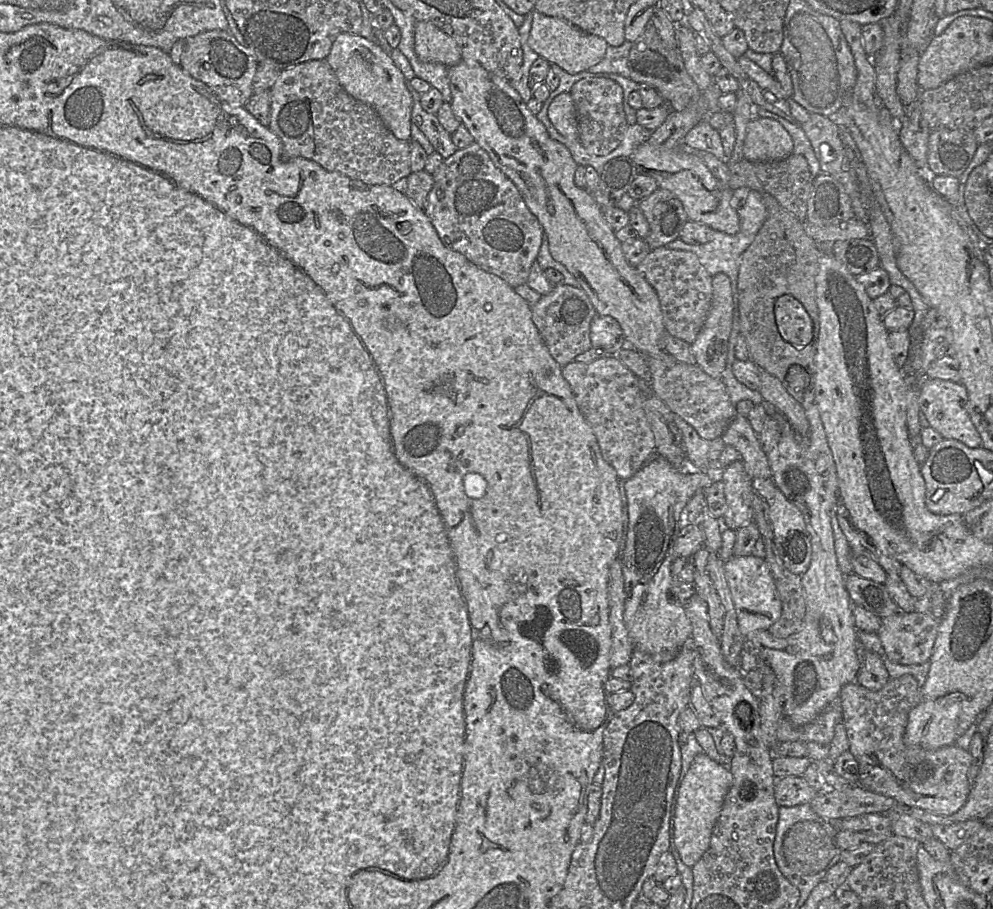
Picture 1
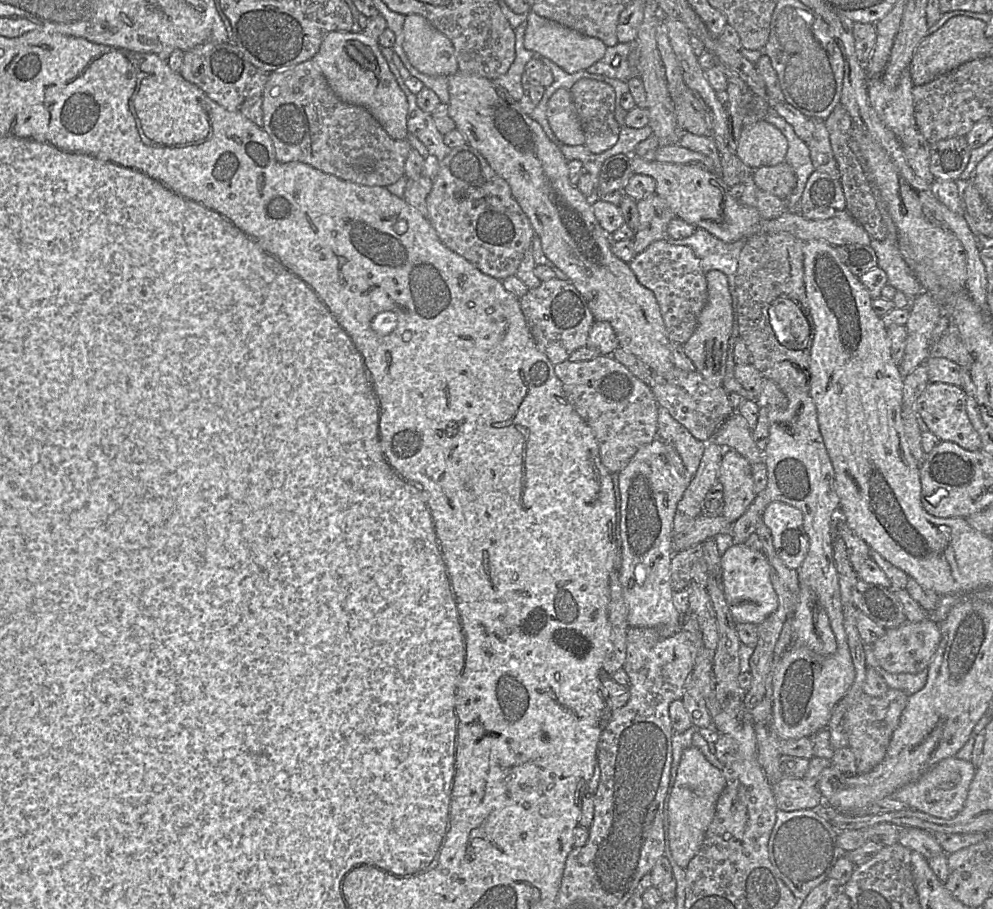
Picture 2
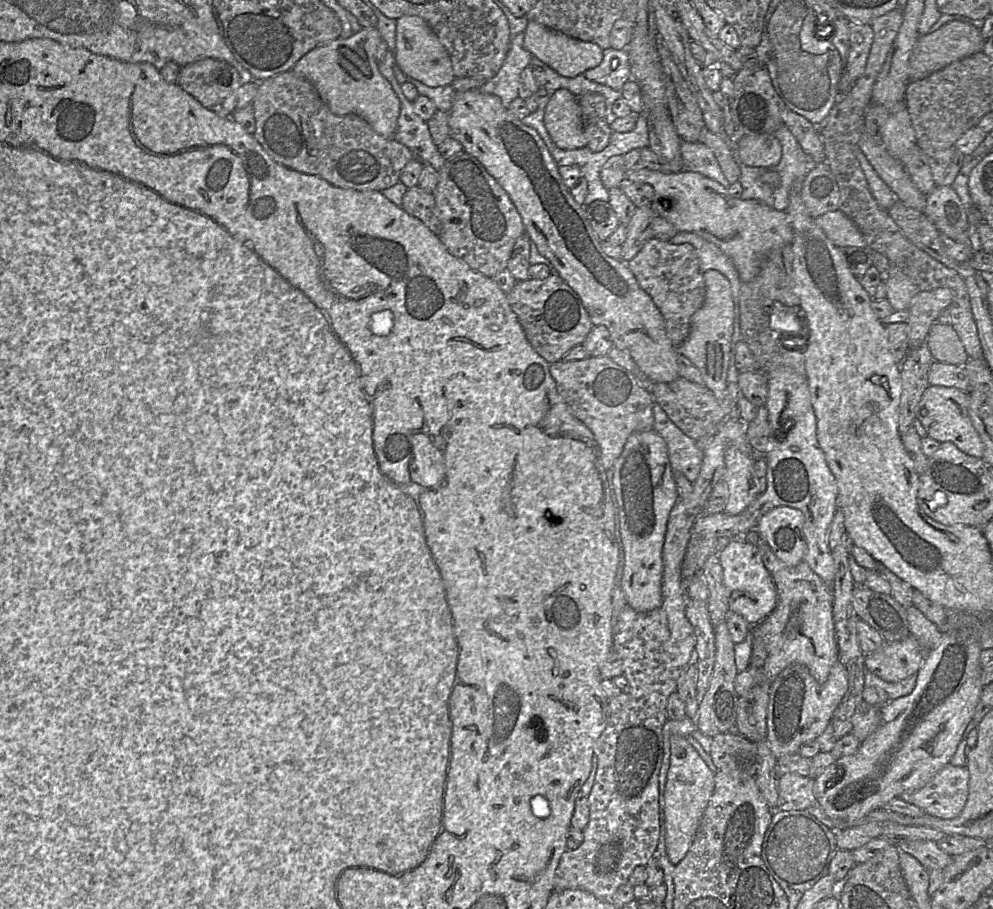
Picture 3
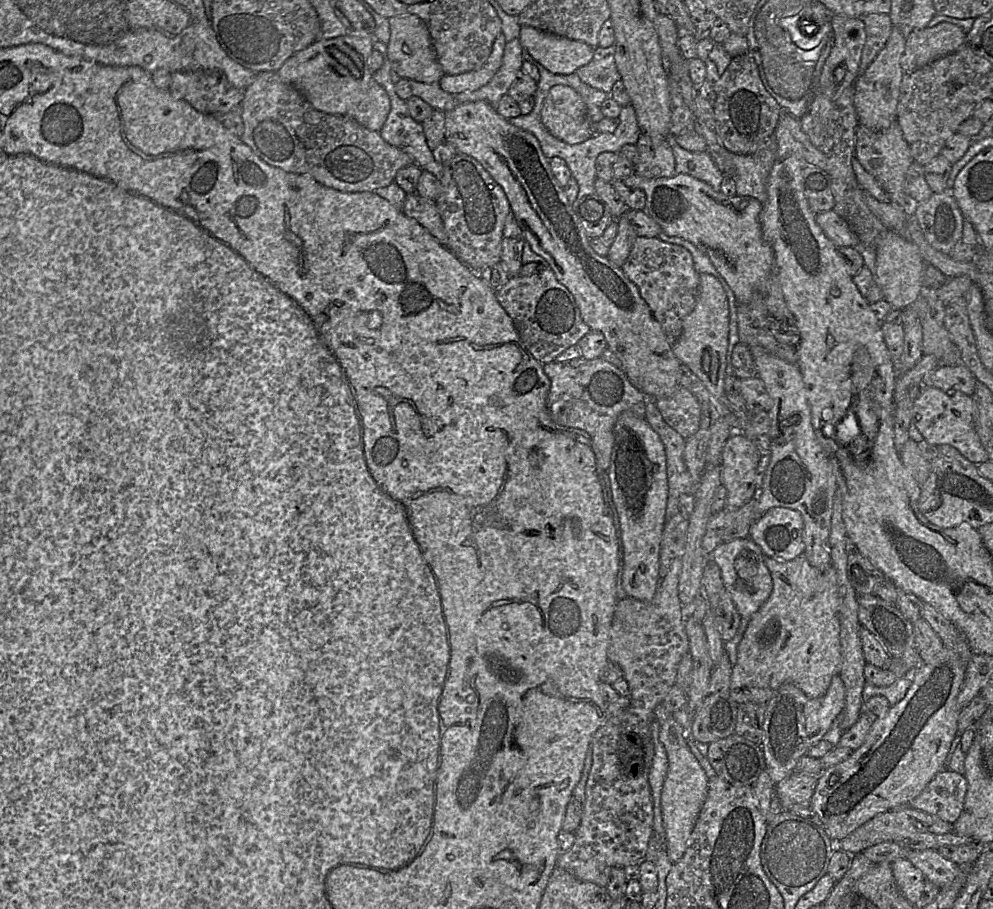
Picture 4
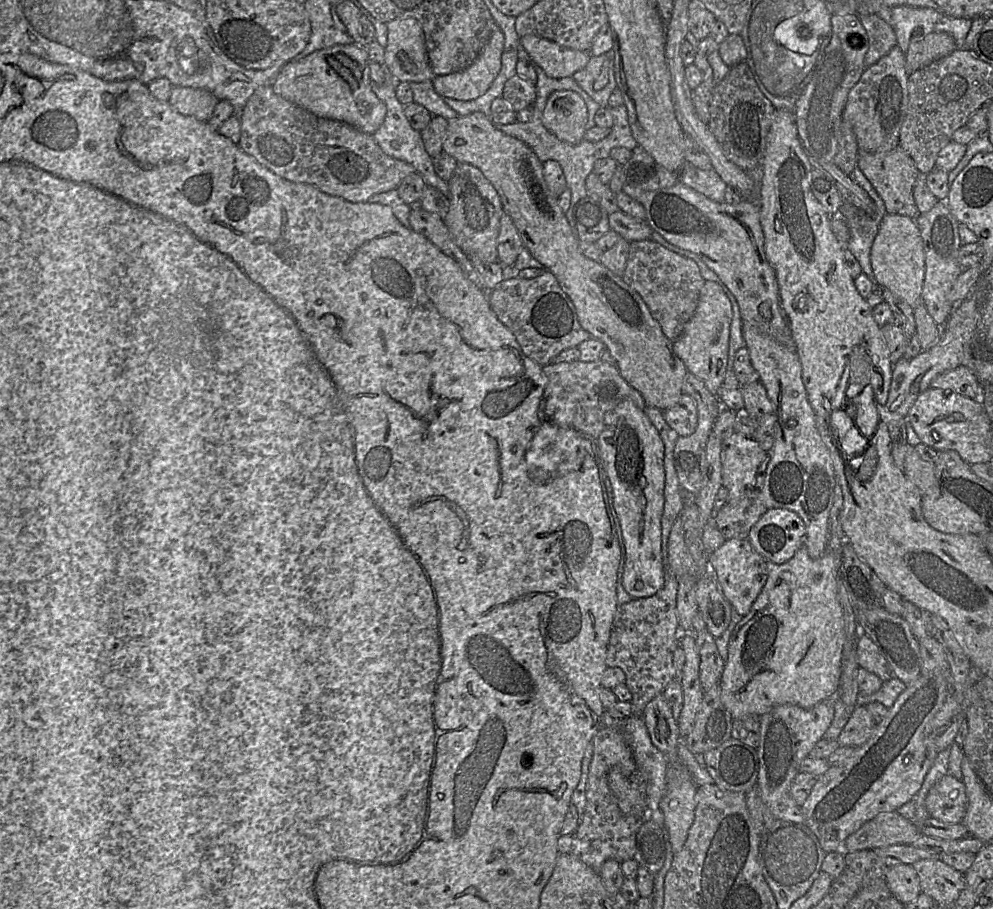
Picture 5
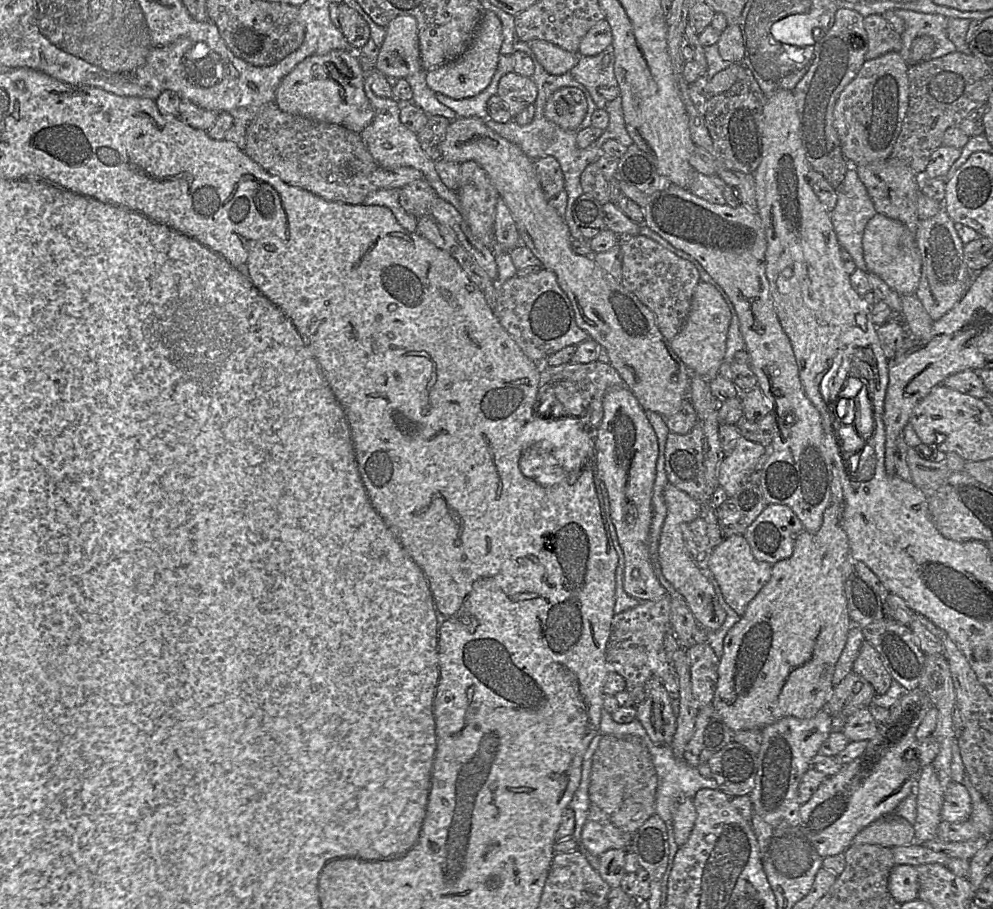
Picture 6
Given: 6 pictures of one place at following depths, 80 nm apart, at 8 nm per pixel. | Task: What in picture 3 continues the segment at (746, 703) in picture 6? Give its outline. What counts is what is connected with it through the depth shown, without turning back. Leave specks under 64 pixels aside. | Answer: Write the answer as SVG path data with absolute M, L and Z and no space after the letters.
M759 542L757 546L776 586L777 605L761 623L751 625L753 637L762 638L766 645L768 652L766 662L761 670L749 667L739 672L734 682L735 691L741 697L759 681L773 681L793 663L805 665L815 680L822 684L828 679L832 666L839 661L833 618L832 585L813 572L805 561L789 567L775 556L766 543Z

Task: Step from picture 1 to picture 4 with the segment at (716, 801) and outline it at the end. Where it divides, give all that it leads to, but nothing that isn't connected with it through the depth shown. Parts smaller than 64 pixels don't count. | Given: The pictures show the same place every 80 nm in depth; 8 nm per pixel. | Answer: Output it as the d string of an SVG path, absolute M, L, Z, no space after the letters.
M663 703L654 710L655 720L660 725L659 740L668 757L668 770L661 795L663 825L666 832L666 852L671 863L679 861L690 840L691 834L708 791L708 777L691 752L683 737L683 727L673 718Z

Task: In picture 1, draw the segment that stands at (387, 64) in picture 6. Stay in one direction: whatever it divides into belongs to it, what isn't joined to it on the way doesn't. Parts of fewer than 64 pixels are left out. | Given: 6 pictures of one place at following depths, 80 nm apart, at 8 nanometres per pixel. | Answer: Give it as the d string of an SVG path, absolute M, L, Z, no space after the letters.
M429 22L415 23L414 51L421 62L440 63L447 68L461 61L461 50L455 40Z

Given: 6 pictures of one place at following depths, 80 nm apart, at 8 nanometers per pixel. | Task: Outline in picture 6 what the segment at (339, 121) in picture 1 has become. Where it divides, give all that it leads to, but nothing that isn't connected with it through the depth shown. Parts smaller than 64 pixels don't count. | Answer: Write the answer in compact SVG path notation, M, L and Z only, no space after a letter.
M275 102L263 105L248 124L243 151L263 169L279 177L285 183L333 202L362 204L365 197L373 191L402 188L406 184L423 178L423 174L413 167L385 168L380 166L367 150L359 133L340 125L283 112Z

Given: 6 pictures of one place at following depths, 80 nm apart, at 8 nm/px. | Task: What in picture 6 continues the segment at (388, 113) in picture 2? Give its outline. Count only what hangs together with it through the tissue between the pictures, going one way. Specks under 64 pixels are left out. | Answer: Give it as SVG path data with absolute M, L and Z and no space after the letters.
M333 50L325 55L310 56L281 80L275 91L275 103L283 112L340 125L360 133L374 117L364 92L365 75L354 50Z

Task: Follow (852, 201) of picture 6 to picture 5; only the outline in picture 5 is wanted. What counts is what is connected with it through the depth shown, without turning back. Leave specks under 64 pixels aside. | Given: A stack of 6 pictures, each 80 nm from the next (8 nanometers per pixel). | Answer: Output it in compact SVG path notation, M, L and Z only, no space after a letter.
M858 165L853 168L851 177L872 199L874 203L874 212L866 213L869 216L853 216L853 218L845 218L850 231L850 238L845 246L853 253L859 262L862 272L869 277L873 277L870 262L871 246L878 232L881 219L887 212L882 198L876 192Z

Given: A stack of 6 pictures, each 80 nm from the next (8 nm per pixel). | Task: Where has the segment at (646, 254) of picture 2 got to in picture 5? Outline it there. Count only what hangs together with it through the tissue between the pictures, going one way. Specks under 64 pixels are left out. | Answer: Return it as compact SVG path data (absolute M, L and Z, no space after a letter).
M652 239L636 240L630 242L622 278L641 296L652 316L660 324L663 334L673 343L695 312L700 290L704 284L696 262Z

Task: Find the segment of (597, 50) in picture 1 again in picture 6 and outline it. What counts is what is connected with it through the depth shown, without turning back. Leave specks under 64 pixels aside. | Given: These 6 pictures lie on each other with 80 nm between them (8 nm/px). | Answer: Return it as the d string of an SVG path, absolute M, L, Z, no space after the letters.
M531 40L527 42L539 64L551 75L568 73L577 65L580 55L566 51L559 46L543 41Z

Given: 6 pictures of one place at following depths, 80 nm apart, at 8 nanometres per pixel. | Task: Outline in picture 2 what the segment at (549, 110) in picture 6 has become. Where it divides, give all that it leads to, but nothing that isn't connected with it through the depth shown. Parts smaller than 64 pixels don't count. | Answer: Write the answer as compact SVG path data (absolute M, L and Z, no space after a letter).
M559 88L553 93L548 101L546 116L553 133L563 144L577 146L585 143L585 134L570 90Z

